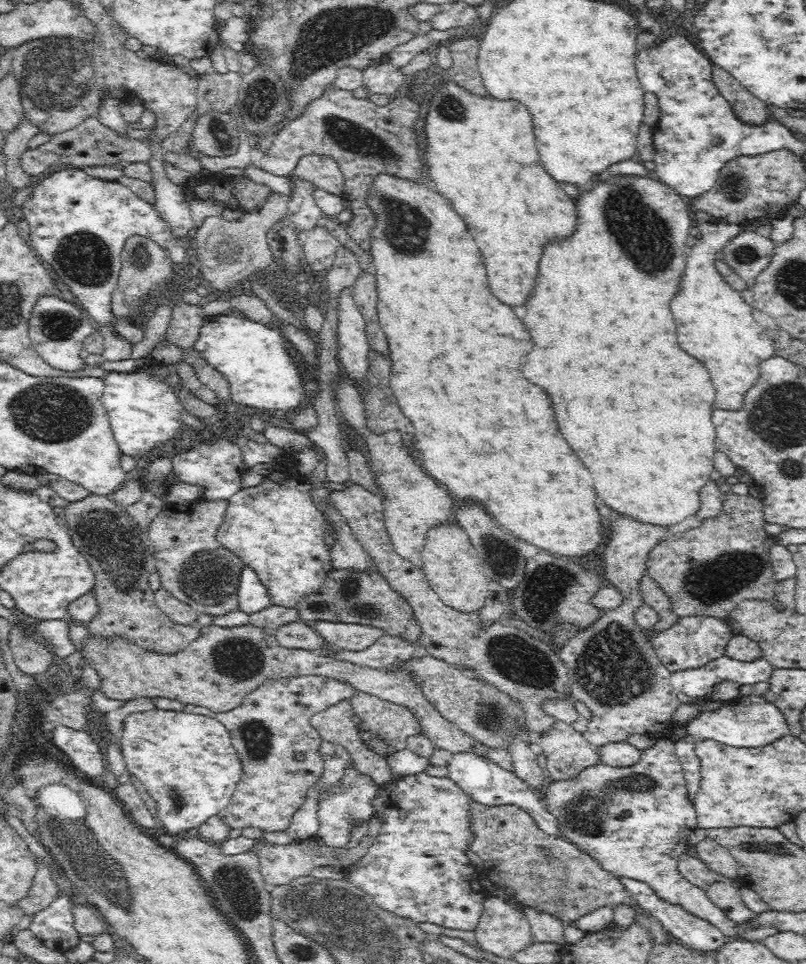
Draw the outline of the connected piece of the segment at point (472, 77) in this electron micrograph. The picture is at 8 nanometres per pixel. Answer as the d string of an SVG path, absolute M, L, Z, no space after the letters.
M479 36L469 39L454 39L448 43L452 66L448 69L448 80L458 85L458 88L466 89L466 92L476 96L486 96L486 90L482 90L482 77L478 74L476 58L479 48Z

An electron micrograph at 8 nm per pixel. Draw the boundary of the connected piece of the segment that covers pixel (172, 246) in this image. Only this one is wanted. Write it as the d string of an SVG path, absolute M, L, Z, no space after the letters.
M64 168L28 187L32 187L32 195L24 202L22 213L30 228L29 245L52 266L53 276L76 295L87 316L98 323L104 338L102 356L107 360L130 358L133 345L114 328L118 317L110 311L110 296L122 268L120 248L130 234L141 234L154 240L174 263L180 264L191 258L190 245L178 241L155 208L131 188L90 177L81 168Z

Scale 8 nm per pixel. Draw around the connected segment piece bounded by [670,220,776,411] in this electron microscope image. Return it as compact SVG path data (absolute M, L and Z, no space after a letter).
M719 221L719 223L700 223L700 238L693 246L690 247L690 254L686 258L686 270L682 274L682 284L680 284L680 292L676 294L674 302L670 302L672 314L676 318L678 330L678 344L684 352L688 352L690 356L698 358L710 372L712 384L716 388L716 408L722 410L740 410L744 404L744 394L754 386L754 382L758 380L758 364L762 360L766 360L775 354L775 342L766 336L766 332L762 332L762 327L759 324L754 324L752 318L752 306L739 294L739 291L734 290L728 285L722 276L716 271L716 255L721 253L730 244L730 240L734 240L738 234L744 231L753 231L751 223L739 224L734 222Z

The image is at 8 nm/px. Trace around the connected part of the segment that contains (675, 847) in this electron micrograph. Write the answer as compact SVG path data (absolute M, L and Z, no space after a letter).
M670 739L658 741L654 746L640 750L629 742L610 742L598 747L602 763L588 766L573 779L554 781L548 785L545 805L559 820L565 838L588 853L600 866L615 876L624 876L647 882L655 893L670 903L678 903L692 914L711 922L726 938L737 934L736 925L726 913L706 896L705 889L694 886L676 869L678 856L690 845L688 837L696 828L697 814L687 795L683 769Z

